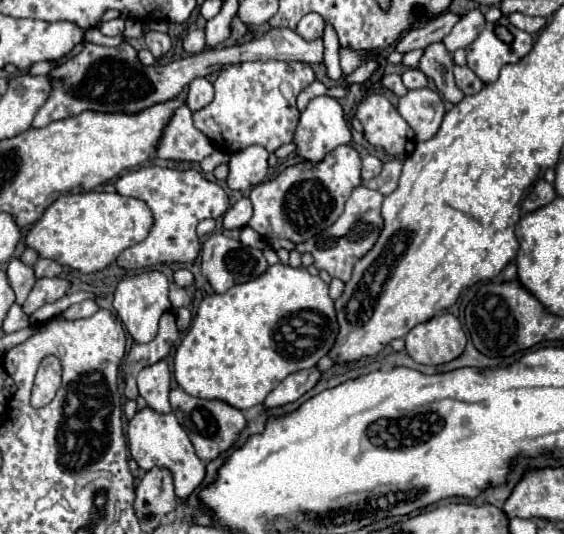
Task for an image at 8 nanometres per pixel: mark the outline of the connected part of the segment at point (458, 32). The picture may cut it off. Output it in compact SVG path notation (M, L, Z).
M472 9L470 13L466 13L466 15L454 25L454 29L450 31L450 35L446 35L442 43L446 45L446 49L448 49L450 53L454 53L454 51L460 49L460 47L468 47L468 45L480 35L480 31L484 29L484 25L486 25L486 21L484 21L482 11L480 11L480 9Z

